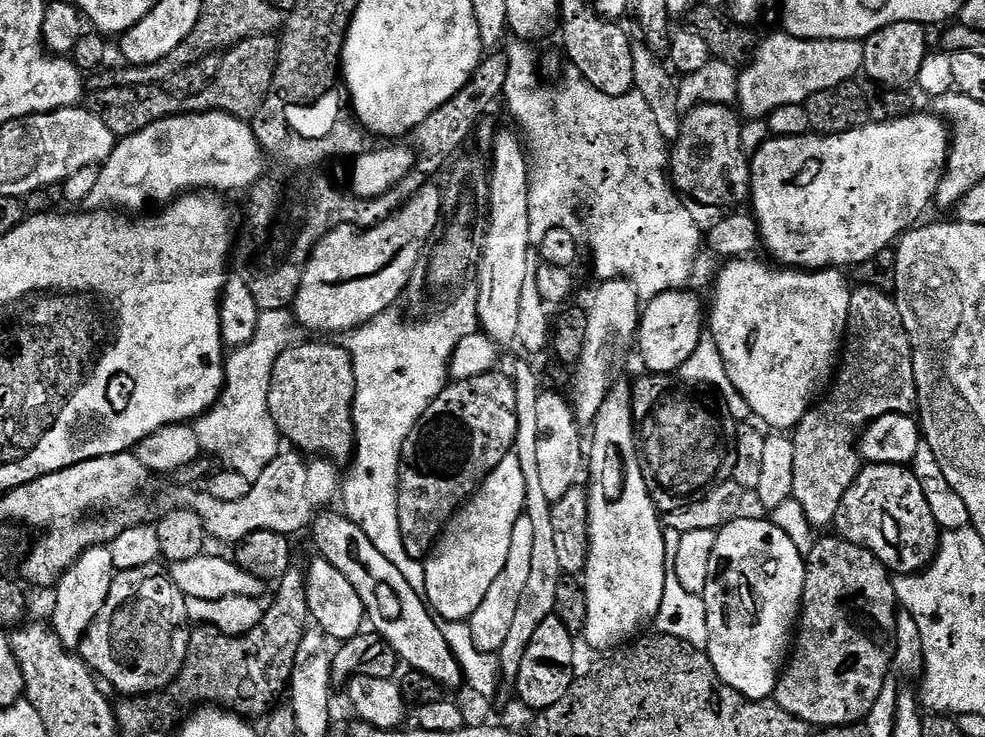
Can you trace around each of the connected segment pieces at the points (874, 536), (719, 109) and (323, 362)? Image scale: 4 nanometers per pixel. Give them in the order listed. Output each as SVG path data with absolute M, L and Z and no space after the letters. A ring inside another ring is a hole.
M869 464L861 467L856 481L850 486L848 491L848 504L844 504L844 528L856 536L856 540L864 540L864 544L872 544L872 555L889 570L904 568L908 564L909 557L905 553L898 551L896 540L912 540L916 532L900 532L900 528L908 528L912 524L912 516L916 516L916 508L924 508L927 502L923 494L920 480L912 470L898 464ZM896 496L896 504L900 508L912 508L908 516L900 516L900 520L888 520L888 500ZM900 496L908 496L908 500L900 500ZM884 512L884 516L880 516Z
M703 104L698 108L693 108L683 117L682 127L680 130L680 136L674 141L674 147L670 152L670 183L671 187L675 188L677 193L681 197L693 200L696 204L701 204L704 208L728 208L724 210L736 210L741 207L738 203L738 196L741 196L744 201L747 201L750 196L750 189L744 185L744 182L752 182L752 170L750 167L750 156L749 153L744 153L744 140L740 137L740 122L742 123L741 117L733 111L731 107L722 104Z
M304 344L301 348L295 348L295 346L289 347L287 351L281 354L277 360L277 364L274 366L272 385L269 388L269 414L272 416L272 420L276 423L279 435L289 440L296 448L301 448L304 452L320 452L316 454L326 454L322 452L329 452L333 461L338 460L346 461L349 459L350 453L353 451L356 442L355 426L353 424L352 405L355 398L355 378L354 370L352 369L352 361L347 355L341 354L341 356L331 356L328 352L320 352L320 348L316 344Z

